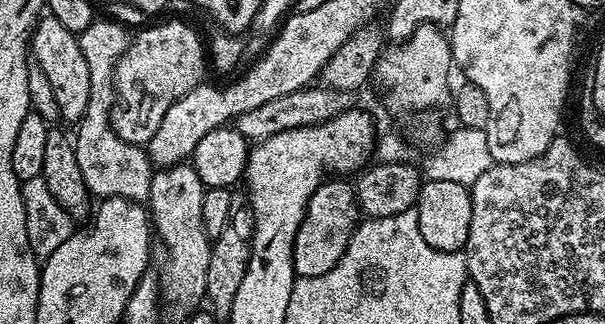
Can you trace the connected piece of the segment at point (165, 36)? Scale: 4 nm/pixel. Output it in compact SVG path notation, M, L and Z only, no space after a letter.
M160 23L145 31L135 32L128 48L116 61L116 93L118 102L112 109L112 128L118 137L127 143L146 145L166 109L174 105L190 89L194 89L205 78L206 43L188 23Z

